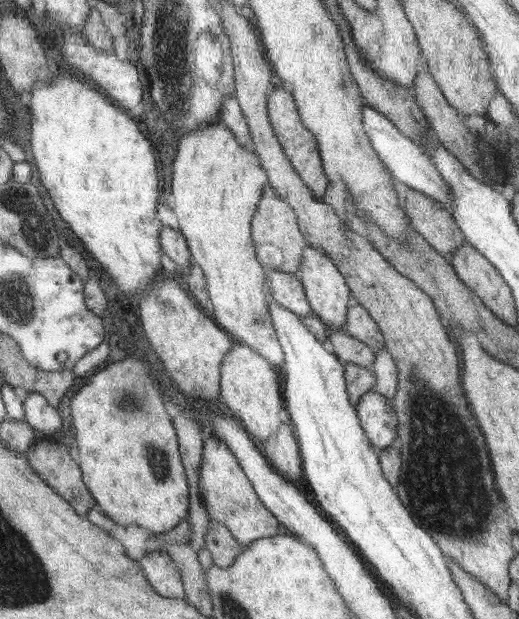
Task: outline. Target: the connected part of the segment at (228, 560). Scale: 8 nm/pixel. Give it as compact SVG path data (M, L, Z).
M213 520L209 532L205 534L205 550L209 550L213 566L229 568L233 566L239 556L245 552L245 544L237 540L237 536L225 526Z

